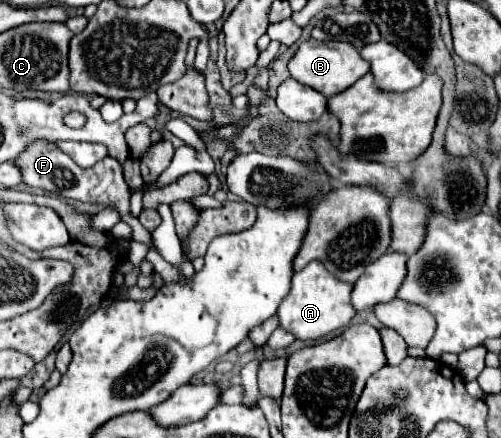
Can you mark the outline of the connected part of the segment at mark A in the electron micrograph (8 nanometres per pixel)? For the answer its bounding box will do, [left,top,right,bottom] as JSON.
[278,262,356,340]

